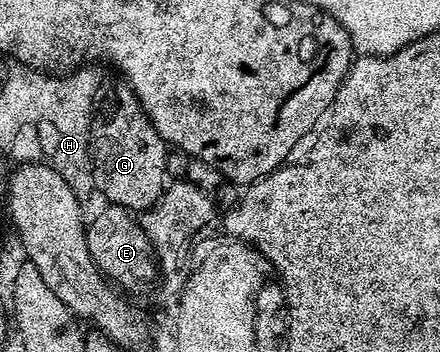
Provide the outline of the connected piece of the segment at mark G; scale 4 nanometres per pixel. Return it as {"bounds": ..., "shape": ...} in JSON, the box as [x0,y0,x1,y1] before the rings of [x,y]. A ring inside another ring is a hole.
{"bounds":[94,89,167,214],"shape":[[[124,89],[107,90],[105,103],[102,104],[101,113],[97,116],[97,123],[94,125],[94,143],[96,144],[97,184],[108,193],[109,197],[113,197],[113,204],[118,204],[133,214],[140,214],[139,212],[144,208],[156,209],[167,187],[167,179],[165,180],[167,145],[159,130],[155,130],[151,118],[143,110],[137,96],[129,95],[129,92]]]}

